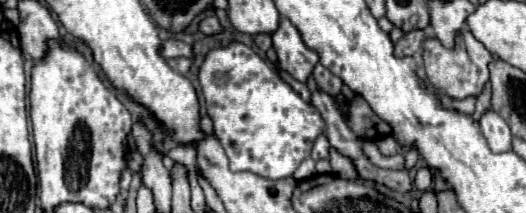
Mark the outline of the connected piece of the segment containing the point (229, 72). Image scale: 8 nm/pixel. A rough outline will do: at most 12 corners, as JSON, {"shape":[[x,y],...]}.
{"shape":[[240,42],[198,78],[232,172],[288,178],[322,114]]}

